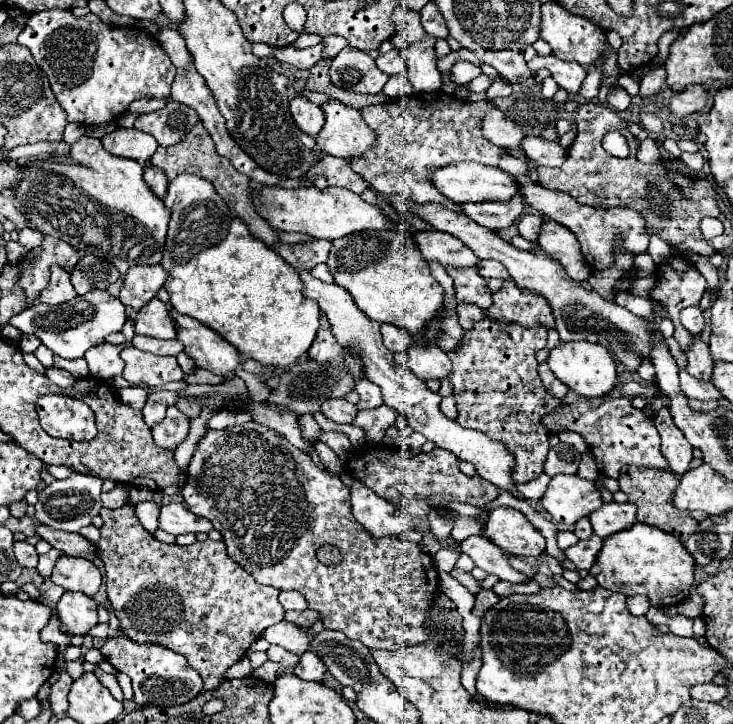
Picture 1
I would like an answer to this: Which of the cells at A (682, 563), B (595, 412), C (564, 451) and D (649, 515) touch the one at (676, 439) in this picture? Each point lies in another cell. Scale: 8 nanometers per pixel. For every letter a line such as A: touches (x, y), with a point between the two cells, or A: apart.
A: apart
B: touches (659, 443)
C: apart
D: touches (674, 472)

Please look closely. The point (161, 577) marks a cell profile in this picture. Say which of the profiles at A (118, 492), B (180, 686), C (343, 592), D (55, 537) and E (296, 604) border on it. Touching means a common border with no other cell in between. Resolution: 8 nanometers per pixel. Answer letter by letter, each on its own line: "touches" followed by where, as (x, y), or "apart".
A: touches (116, 508)
B: touches (167, 648)
C: touches (245, 569)
D: touches (96, 550)
E: touches (279, 601)

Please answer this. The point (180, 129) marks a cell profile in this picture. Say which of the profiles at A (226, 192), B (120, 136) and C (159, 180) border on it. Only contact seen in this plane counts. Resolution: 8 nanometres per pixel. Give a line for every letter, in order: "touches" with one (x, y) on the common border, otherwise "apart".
A: touches (182, 140)
B: touches (148, 133)
C: apart

